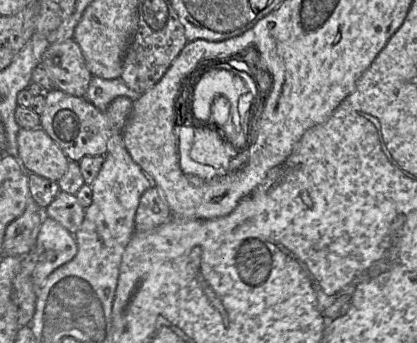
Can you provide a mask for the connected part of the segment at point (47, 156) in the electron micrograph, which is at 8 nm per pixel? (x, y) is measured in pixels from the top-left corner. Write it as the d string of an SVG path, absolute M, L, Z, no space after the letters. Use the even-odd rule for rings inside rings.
M21 128L17 137L18 159L30 173L57 182L67 172L70 160L43 128Z

